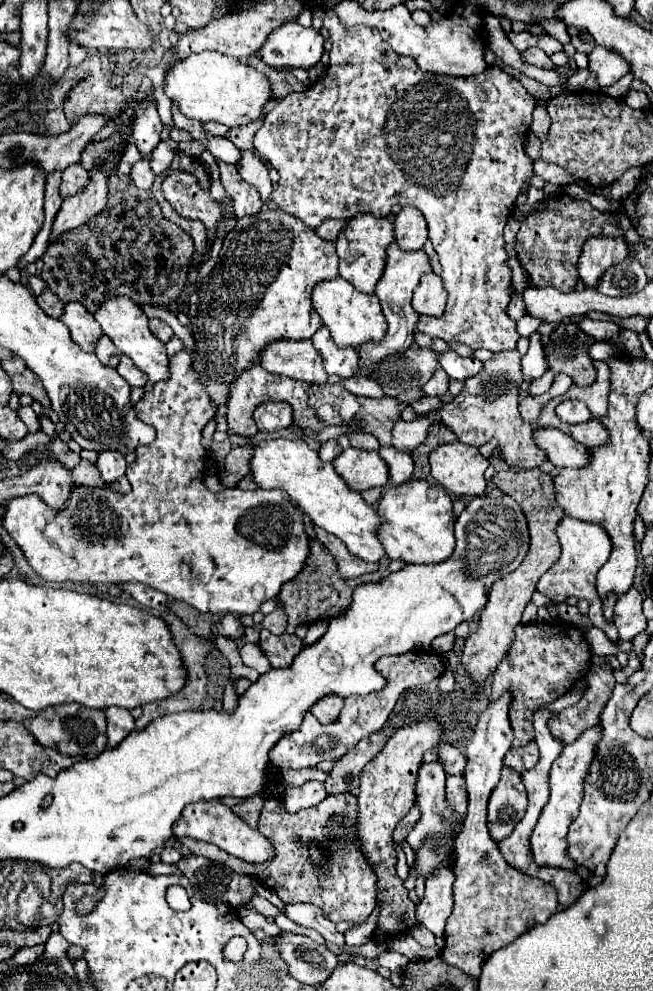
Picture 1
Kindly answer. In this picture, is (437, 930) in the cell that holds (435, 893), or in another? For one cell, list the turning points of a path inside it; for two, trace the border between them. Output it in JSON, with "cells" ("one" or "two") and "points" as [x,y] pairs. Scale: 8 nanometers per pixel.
{"cells":"one","points":[[433,912]]}

